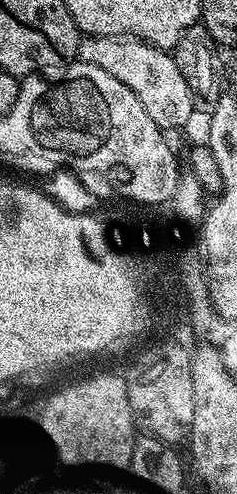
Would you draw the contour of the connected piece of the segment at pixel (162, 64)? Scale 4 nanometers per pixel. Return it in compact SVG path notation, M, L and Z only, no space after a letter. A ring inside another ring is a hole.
M89 35L80 38L77 59L81 63L97 65L97 69L105 69L105 73L113 73L121 85L129 85L137 101L145 105L145 113L149 113L165 133L185 126L195 111L196 92L177 69L172 52L154 47L144 39L134 39L131 35Z

